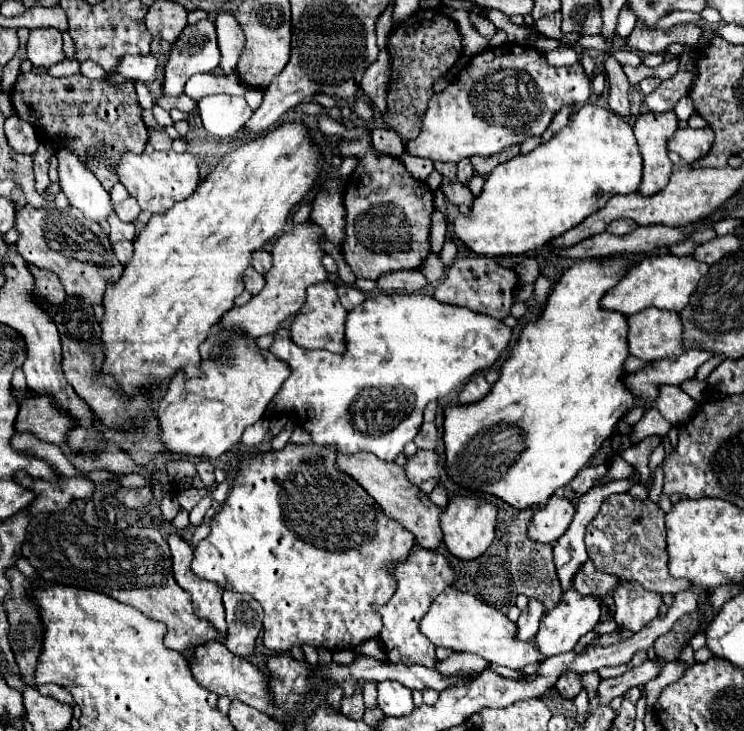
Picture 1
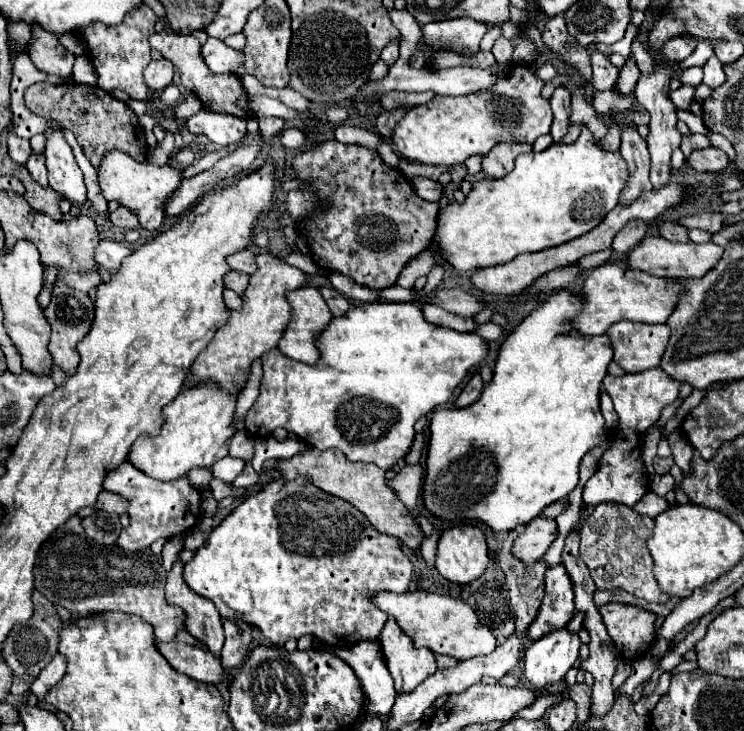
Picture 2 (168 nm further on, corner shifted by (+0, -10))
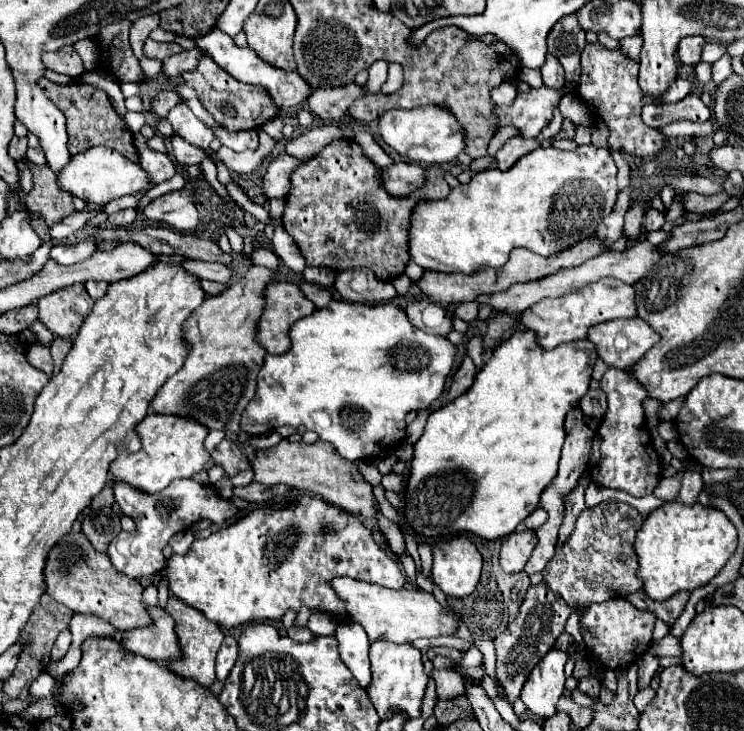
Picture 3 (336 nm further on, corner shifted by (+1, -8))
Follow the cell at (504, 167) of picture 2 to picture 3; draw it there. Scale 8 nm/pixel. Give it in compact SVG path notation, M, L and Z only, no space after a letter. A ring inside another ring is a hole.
M522 136L512 138L498 150L496 164L500 170L510 170L524 154L530 154L536 148L540 148L540 144L532 138L522 138Z

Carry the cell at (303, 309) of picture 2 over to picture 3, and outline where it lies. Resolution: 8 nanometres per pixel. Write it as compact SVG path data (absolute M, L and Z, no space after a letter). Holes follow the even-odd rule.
M272 282L264 290L264 312L258 322L258 342L270 354L284 354L290 350L288 328L314 312L314 304L290 282Z

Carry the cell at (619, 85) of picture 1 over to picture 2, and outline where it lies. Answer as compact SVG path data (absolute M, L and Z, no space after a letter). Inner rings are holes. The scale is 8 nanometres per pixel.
M625 126L623 128L619 152L629 166L629 184L625 186L619 204L631 204L643 190L651 190L649 152L647 152L645 138L639 136L635 126Z

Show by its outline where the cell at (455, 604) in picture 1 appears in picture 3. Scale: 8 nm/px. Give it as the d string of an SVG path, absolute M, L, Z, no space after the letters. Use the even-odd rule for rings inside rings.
M334 578L332 588L346 606L346 620L364 626L370 642L390 640L396 644L406 644L418 638L436 638L456 632L456 624L458 624L456 614L452 610L444 610L438 604L438 600L424 590L418 588L392 590L354 578Z

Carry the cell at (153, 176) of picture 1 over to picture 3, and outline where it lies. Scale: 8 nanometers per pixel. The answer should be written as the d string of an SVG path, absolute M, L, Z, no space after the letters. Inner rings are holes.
M98 146L98 148L90 148L74 154L70 162L58 172L56 182L58 182L58 188L62 188L64 192L70 192L72 196L78 196L98 206L104 206L110 200L116 200L128 194L148 190L148 174L140 168L140 164L126 160L122 154L106 146Z

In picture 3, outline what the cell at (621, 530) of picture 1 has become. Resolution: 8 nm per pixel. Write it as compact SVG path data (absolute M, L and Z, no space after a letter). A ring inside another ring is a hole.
M606 500L594 508L582 510L570 538L562 546L556 546L554 558L550 558L550 562L546 564L546 570L542 570L546 586L552 592L556 592L560 598L564 598L568 606L580 606L580 608L590 606L594 602L606 602L610 598L620 598L620 596L624 598L628 594L642 590L642 582L636 576L638 558L632 548L636 532L640 530L642 522L644 522L644 516L634 506L620 500Z

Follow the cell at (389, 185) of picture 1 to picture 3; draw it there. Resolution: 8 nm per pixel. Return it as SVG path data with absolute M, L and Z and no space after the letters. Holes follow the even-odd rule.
M348 138L334 140L312 160L304 162L292 174L292 186L286 196L286 208L282 214L284 230L294 238L302 256L306 258L306 266L324 266L332 270L348 270L358 266L368 266L374 270L380 280L394 280L404 274L408 256L408 226L410 214L414 206L424 198L446 198L450 192L448 182L444 180L444 170L440 166L426 168L426 182L414 194L406 198L394 198L386 194L376 164L372 164L362 148Z

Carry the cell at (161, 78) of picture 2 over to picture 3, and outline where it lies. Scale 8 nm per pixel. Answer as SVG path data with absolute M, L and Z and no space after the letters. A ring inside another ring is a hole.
M192 48L192 50L184 50L184 52L180 52L180 54L174 54L174 56L170 56L170 58L166 58L166 60L162 62L162 72L164 72L166 76L176 78L176 76L180 76L180 74L184 74L184 72L194 70L204 54L206 54L206 52L200 50L200 48Z

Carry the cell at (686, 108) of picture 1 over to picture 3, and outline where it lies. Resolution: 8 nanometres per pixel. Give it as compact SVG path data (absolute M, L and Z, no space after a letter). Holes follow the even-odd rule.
M700 62L696 66L696 80L698 80L698 84L710 82L710 76L712 76L712 64L710 62Z

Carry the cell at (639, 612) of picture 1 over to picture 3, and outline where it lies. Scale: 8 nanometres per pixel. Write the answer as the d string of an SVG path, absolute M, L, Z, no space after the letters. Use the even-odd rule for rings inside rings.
M610 598L602 604L590 604L580 620L580 632L584 638L586 652L592 660L600 662L604 670L618 670L622 666L640 660L652 640L656 616L652 612L636 610L626 598Z

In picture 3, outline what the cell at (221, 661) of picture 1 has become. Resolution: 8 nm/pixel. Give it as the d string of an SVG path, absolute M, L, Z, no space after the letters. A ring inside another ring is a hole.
M160 606L148 608L148 614L154 624L120 632L122 646L126 646L134 654L156 662L168 662L172 658L178 658L180 648L174 634L174 620L170 618L170 614Z

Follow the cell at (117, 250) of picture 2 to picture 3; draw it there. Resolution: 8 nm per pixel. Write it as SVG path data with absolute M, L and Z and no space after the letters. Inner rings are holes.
M78 240L78 242L60 242L50 250L50 258L62 266L86 260L90 254L96 252L96 242L92 240Z

